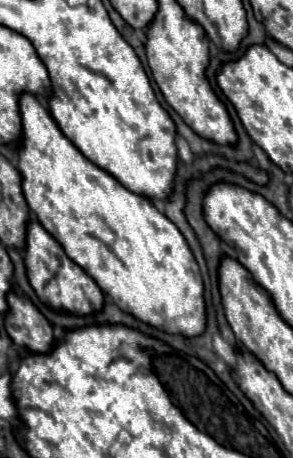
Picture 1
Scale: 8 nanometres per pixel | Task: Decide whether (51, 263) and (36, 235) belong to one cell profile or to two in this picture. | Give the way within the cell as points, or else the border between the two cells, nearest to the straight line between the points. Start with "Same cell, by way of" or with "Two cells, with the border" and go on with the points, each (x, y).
Same cell, by way of (35, 249)

